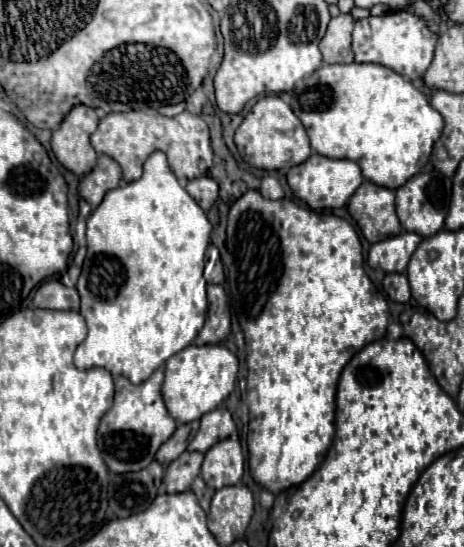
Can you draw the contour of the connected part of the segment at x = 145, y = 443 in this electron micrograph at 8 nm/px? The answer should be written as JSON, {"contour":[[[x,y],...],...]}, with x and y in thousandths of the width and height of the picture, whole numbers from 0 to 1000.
{"contour":[[[336,675],[319,697],[302,700],[302,704],[284,704],[276,693],[267,689],[250,689],[246,704],[250,704],[250,718],[246,718],[246,737],[241,744],[224,755],[216,781],[211,781],[211,821],[220,824],[220,839],[233,850],[233,857],[241,865],[280,865],[280,861],[302,861],[310,854],[319,854],[341,824],[341,817],[375,792],[379,784],[379,770],[362,759],[345,711],[349,711],[349,697],[353,697],[353,678]]]}

